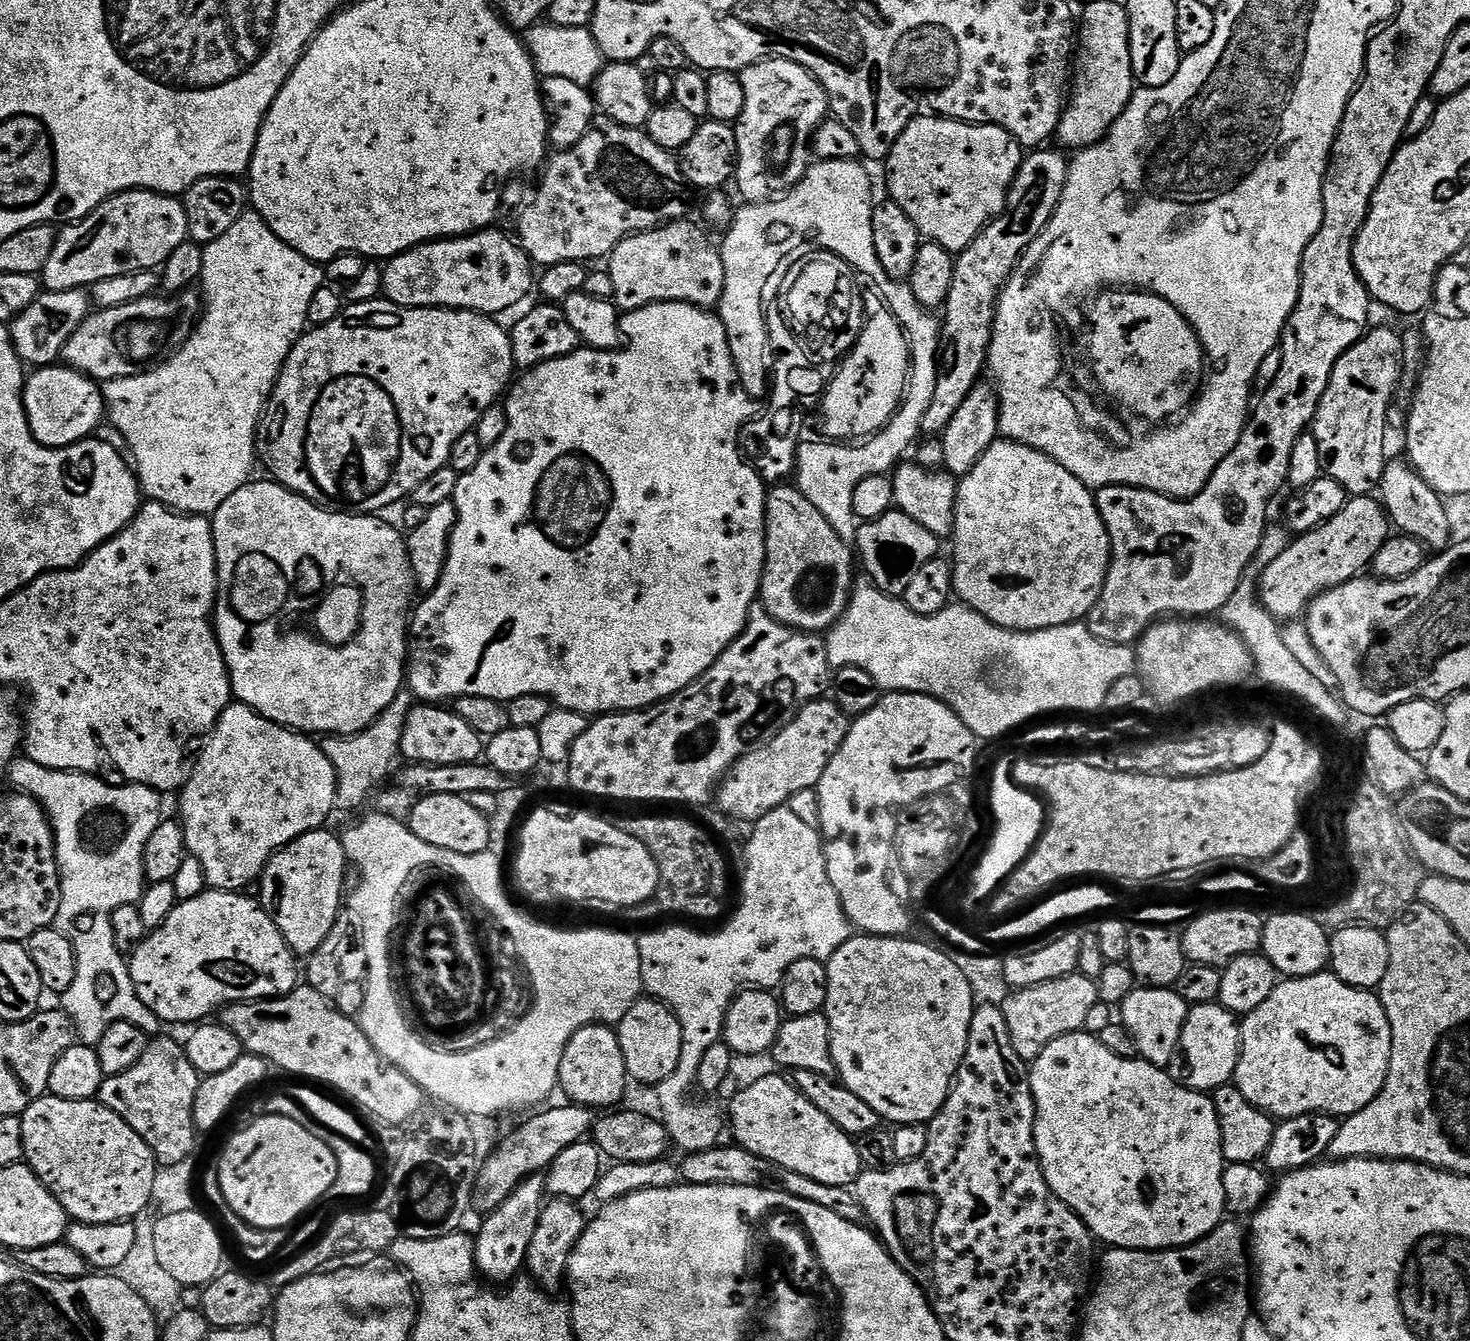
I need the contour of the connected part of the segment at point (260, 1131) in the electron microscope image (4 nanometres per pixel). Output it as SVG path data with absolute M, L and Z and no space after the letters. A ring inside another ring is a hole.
M261 1115L259 1119L229 1138L220 1156L220 1169L214 1172L214 1176L220 1182L226 1202L230 1202L230 1210L246 1218L250 1226L291 1229L299 1216L306 1215L324 1195L327 1197L331 1193L338 1174L338 1162L334 1158L334 1150L330 1150L326 1142L321 1142L306 1130L306 1126L298 1126L298 1122L288 1116Z

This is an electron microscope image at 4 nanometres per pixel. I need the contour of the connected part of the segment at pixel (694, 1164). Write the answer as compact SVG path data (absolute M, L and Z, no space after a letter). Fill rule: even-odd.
M717 1146L701 1152L689 1152L679 1161L680 1175L685 1184L725 1184L726 1186L754 1186L778 1190L782 1194L790 1194L794 1198L802 1198L806 1202L814 1202L814 1206L826 1206L826 1210L834 1210L838 1218L846 1218L846 1222L858 1225L865 1223L864 1211L858 1202L855 1191L851 1187L830 1186L826 1189L828 1196L836 1196L836 1200L825 1199L816 1192L823 1193L822 1182L814 1182L814 1178L806 1178L806 1174L794 1174L794 1170L786 1170L786 1166L778 1166L766 1158L758 1158L758 1154L750 1154L750 1150L739 1146L724 1148Z

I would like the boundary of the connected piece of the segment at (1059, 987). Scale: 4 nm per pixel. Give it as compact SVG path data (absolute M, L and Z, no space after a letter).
M1079 974L1066 978L1054 978L1054 982L1042 982L1042 986L1018 988L1007 993L1000 1009L1006 1018L1006 1030L1010 1030L1010 1042L1018 1050L1018 1058L1034 1061L1050 1042L1071 1037L1092 1016L1096 1004L1101 1003L1100 985L1097 981Z

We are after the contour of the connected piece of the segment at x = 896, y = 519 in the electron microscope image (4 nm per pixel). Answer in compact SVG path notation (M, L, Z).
M893 510L882 514L882 518L863 521L856 529L854 541L858 560L864 563L868 571L867 579L875 584L876 589L888 596L902 598L906 594L906 586L914 579L914 574L926 566L926 562L937 559L941 541L926 526L918 526L914 518L905 512Z

